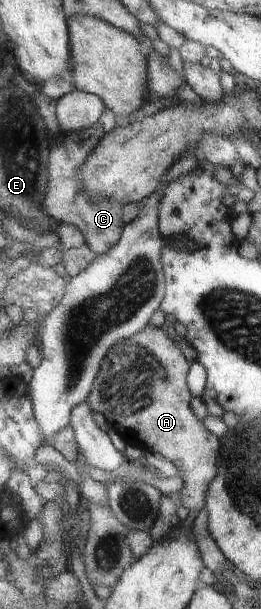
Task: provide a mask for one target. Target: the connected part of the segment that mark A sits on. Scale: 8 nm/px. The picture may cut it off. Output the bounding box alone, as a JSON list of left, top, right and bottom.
[88,325,223,513]

